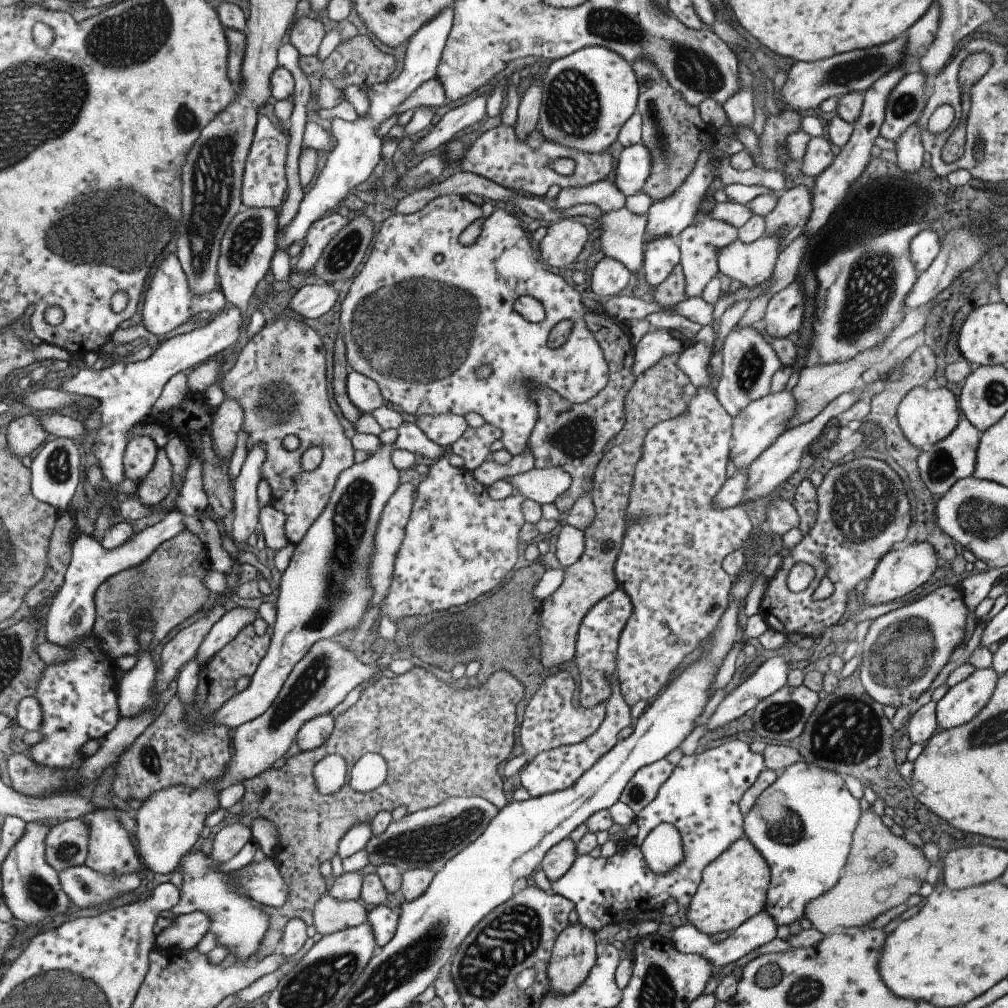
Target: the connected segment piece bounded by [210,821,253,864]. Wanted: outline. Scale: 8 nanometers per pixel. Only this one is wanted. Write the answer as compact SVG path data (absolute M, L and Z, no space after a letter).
M234 822L222 828L213 839L211 857L220 864L234 858L248 841L252 841L250 827L244 823Z

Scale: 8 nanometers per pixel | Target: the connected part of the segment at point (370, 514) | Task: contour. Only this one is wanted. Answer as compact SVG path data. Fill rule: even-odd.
M386 429L377 437L381 445L367 460L354 463L338 475L328 504L308 527L304 538L295 544L288 568L282 572L279 582L271 643L266 656L251 676L248 687L236 693L210 717L202 717L194 701L199 662L192 659L178 672L177 693L185 704L185 719L191 727L218 723L228 728L238 728L264 714L272 706L272 701L278 696L293 666L308 654L314 643L330 640L354 628L370 610L369 600L373 591L369 586L367 564L371 557L374 533L388 499L401 484L399 470L391 461L398 432L396 429Z

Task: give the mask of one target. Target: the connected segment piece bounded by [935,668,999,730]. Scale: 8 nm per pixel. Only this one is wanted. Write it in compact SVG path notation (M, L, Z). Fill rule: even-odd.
M992 668L976 669L971 676L950 687L935 708L940 728L948 730L970 722L988 704L998 678Z

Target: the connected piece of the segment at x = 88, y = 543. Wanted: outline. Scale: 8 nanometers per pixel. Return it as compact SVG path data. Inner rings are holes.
M175 509L168 513L161 513L160 522L137 532L126 542L113 549L104 548L92 535L81 534L73 543L71 561L65 572L64 584L60 587L45 614L47 640L65 649L74 649L77 643L84 641L93 631L96 621L95 592L96 589L112 575L143 563L164 541L179 535L185 528L182 522L184 516Z

